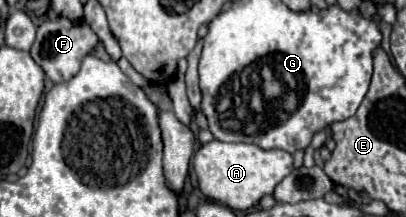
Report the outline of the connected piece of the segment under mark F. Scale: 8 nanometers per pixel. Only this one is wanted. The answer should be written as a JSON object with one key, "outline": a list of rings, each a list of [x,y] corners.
{"outline":[[[56,18],[56,20],[46,20],[44,24],[38,26],[36,42],[30,48],[30,54],[36,64],[40,64],[46,72],[46,76],[60,84],[68,82],[68,78],[74,78],[80,72],[80,62],[84,56],[92,54],[96,44],[98,44],[96,32],[90,28],[86,20],[70,20],[70,18]]]}

